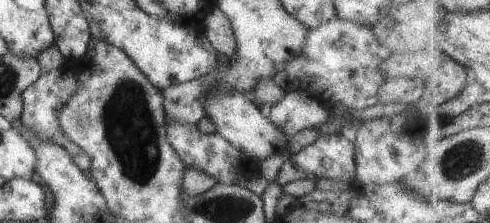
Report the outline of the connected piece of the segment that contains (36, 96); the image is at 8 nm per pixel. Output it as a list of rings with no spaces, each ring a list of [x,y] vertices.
[[[64,64],[60,68],[43,72],[26,90],[21,94],[22,110],[19,120],[21,124],[31,130],[35,136],[49,140],[67,150],[67,154],[73,160],[73,164],[79,168],[79,171],[86,174],[89,169],[90,159],[79,146],[76,146],[61,130],[57,112],[63,108],[63,104],[73,96],[73,92],[79,88],[79,82],[75,80],[75,73],[70,64]]]

